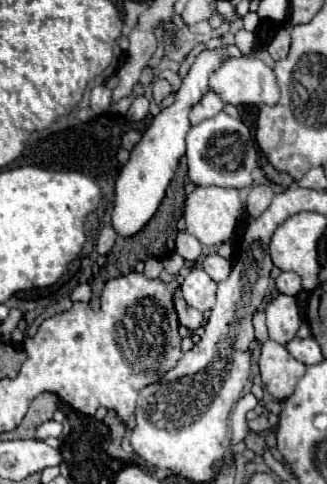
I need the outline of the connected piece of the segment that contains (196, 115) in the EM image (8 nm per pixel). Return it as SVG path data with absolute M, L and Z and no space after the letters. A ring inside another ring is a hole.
M209 91L209 93L207 93L207 95L205 95L205 97L191 109L189 119L191 119L191 123L195 125L195 123L201 123L203 119L215 117L221 109L223 109L223 101L221 101L221 97L219 97L217 93Z

